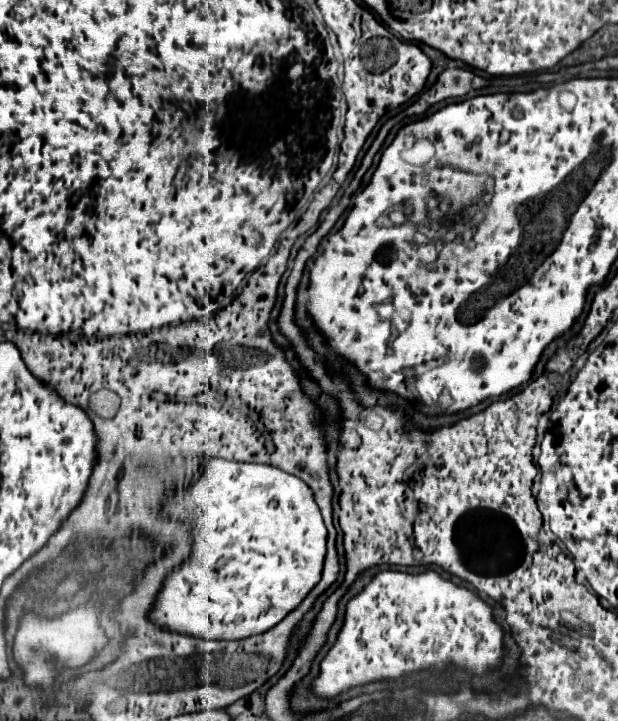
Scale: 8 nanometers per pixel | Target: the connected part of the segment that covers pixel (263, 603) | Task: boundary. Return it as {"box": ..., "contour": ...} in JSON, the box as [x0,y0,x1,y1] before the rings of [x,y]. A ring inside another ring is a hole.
{"box":[148,456,326,640],"contour":[[[204,456],[198,472],[186,478],[182,488],[168,492],[158,514],[182,522],[192,538],[192,552],[166,574],[148,614],[150,622],[162,630],[206,640],[240,640],[262,634],[294,610],[320,580],[326,554],[326,526],[320,508],[300,478],[276,466]]]}

